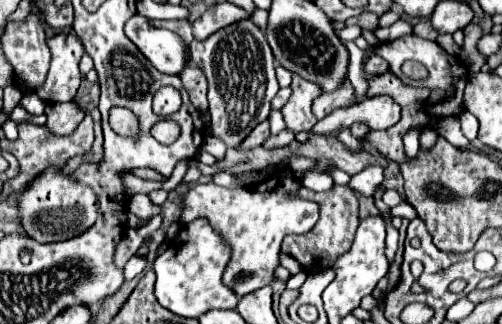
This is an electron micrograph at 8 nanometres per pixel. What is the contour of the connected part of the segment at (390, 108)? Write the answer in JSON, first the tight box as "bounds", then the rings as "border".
{"bounds":[310,96,402,134],"border":[[[390,96],[366,98],[356,106],[336,108],[324,120],[318,120],[310,132],[332,134],[334,130],[342,128],[344,124],[352,126],[354,122],[364,122],[370,126],[370,130],[386,130],[400,120],[400,112],[402,112],[402,108],[396,102],[392,102]]]}

